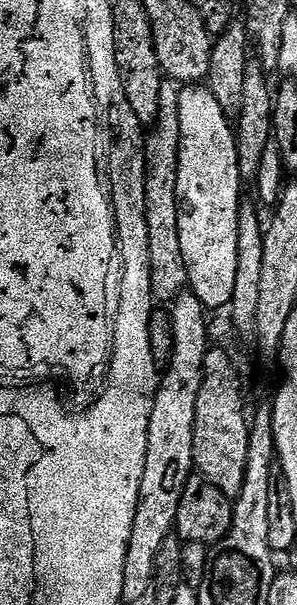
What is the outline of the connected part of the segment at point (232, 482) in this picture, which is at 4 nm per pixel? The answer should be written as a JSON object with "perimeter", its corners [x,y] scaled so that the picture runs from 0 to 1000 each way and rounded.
{"perimeter":[[[694,621],[694,645],[673,645],[660,661],[660,694],[646,740],[653,777],[697,790],[741,813],[791,825],[822,800],[822,780],[835,767],[835,734],[848,717],[828,706],[822,664],[788,664],[788,638],[721,638],[721,621]]]}

